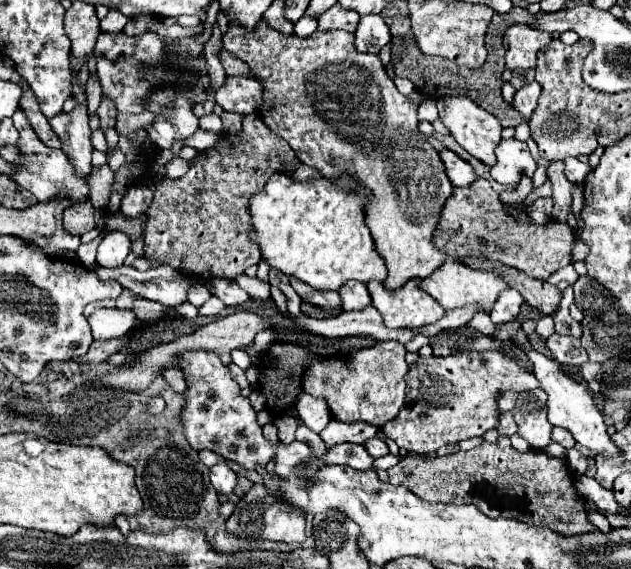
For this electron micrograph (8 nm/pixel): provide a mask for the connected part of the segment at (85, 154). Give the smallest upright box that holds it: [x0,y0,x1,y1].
[48,87,90,177]

